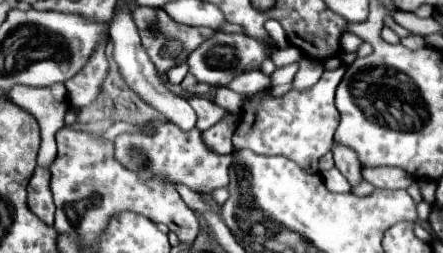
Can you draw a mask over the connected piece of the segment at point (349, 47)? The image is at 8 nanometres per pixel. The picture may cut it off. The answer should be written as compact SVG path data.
M345 33L343 39L341 39L341 47L343 47L345 53L355 53L361 43L363 43L363 41L361 41L357 35L353 35L353 33Z

